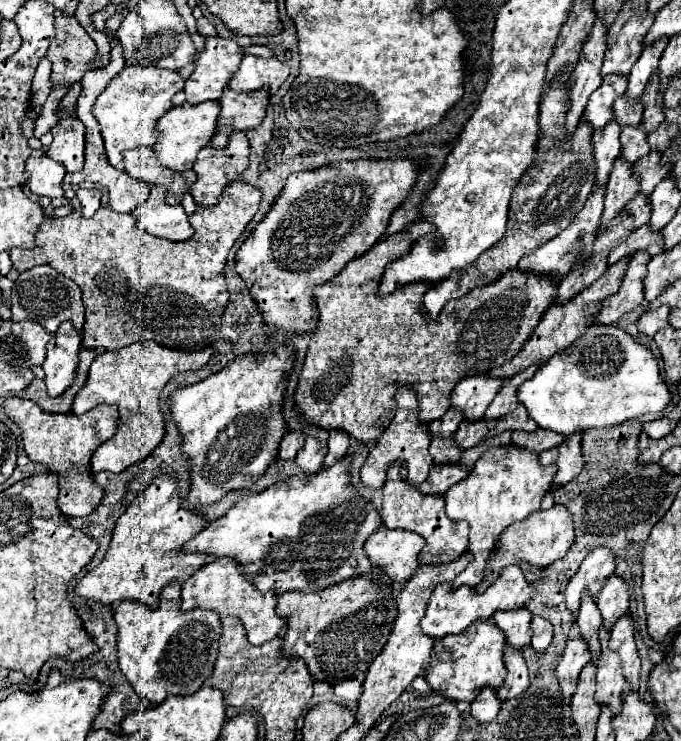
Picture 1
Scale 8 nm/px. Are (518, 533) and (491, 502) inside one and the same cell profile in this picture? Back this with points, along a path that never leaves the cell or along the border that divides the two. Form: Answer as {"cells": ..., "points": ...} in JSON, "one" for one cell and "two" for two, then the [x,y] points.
{"cells":"two","points":[[488,566],[492,562],[500,535],[506,529],[509,529],[510,525],[525,521],[532,513],[540,510]]}

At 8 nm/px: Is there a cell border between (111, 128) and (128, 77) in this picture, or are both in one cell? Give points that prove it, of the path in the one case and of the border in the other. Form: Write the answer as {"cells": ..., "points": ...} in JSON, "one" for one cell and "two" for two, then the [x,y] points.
{"cells":"one","points":[[121,103]]}

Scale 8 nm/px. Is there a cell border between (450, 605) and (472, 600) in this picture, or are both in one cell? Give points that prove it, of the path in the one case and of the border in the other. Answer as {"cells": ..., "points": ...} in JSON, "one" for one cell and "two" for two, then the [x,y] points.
{"cells":"one","points":[[463,603]]}

